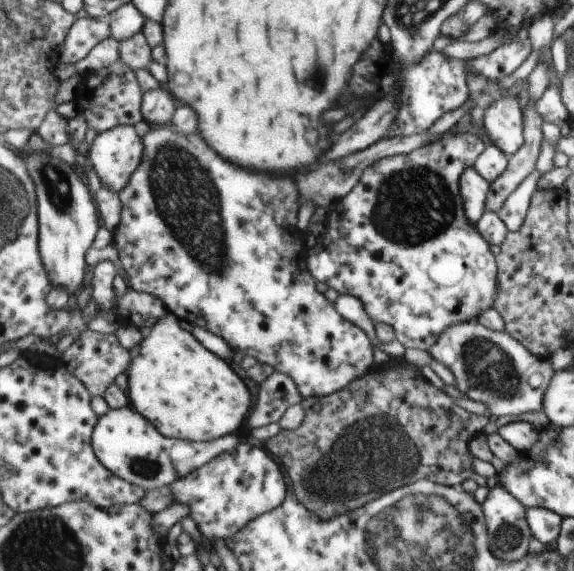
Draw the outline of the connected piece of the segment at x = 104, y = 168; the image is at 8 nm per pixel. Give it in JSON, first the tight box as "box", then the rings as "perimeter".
{"box":[89,125,146,192],"perimeter":[[[135,125],[99,133],[92,145],[89,158],[103,186],[121,192],[129,186],[131,176],[143,162],[146,145]]]}

